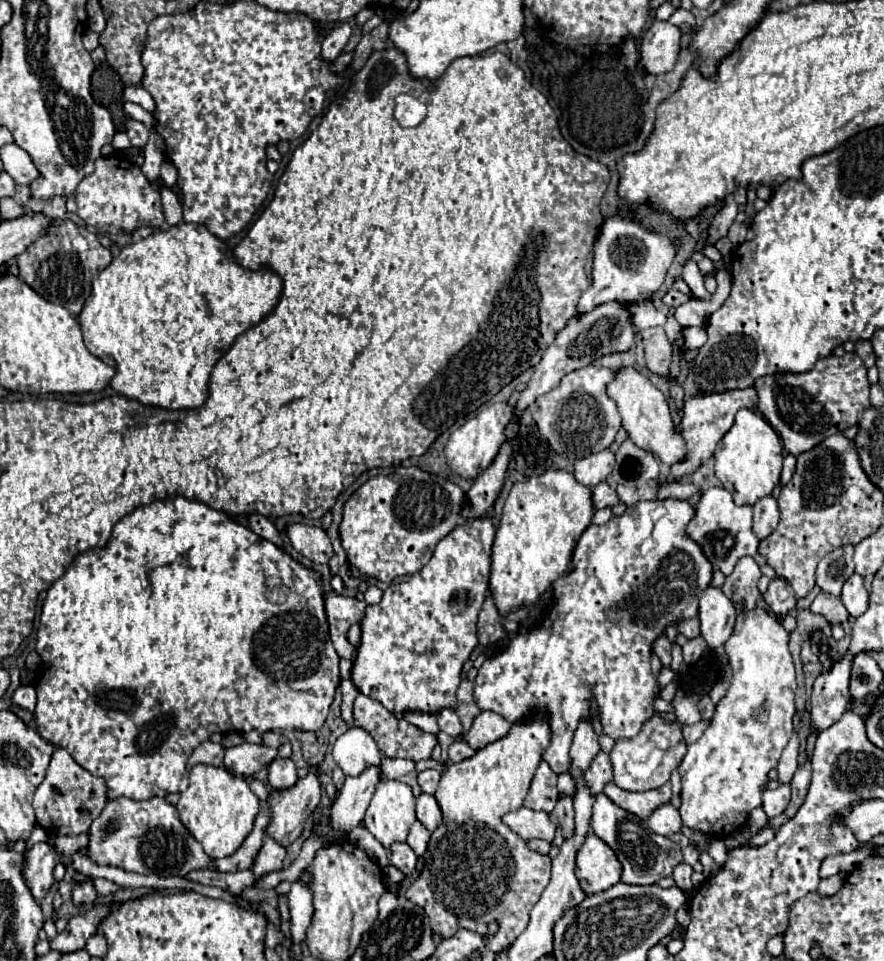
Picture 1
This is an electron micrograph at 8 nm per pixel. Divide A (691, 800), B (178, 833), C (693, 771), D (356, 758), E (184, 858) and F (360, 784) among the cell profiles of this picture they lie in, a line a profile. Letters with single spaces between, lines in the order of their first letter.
A C
B E
D
F

